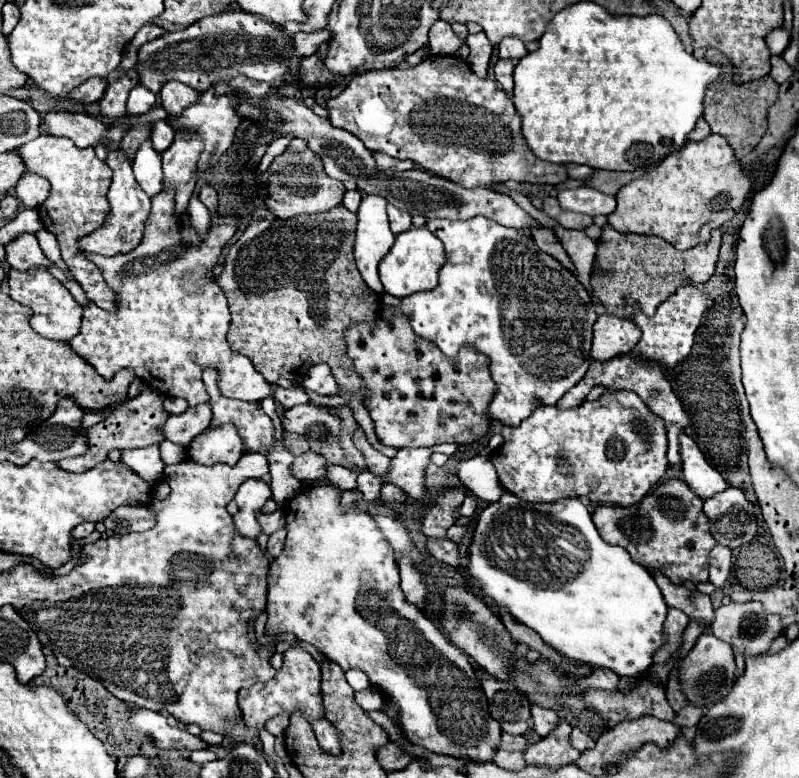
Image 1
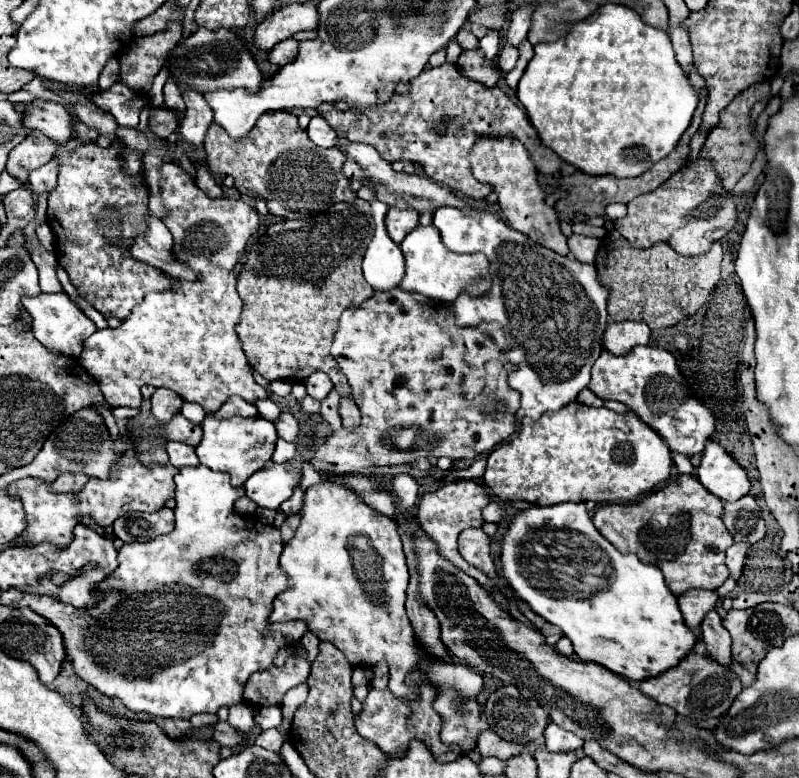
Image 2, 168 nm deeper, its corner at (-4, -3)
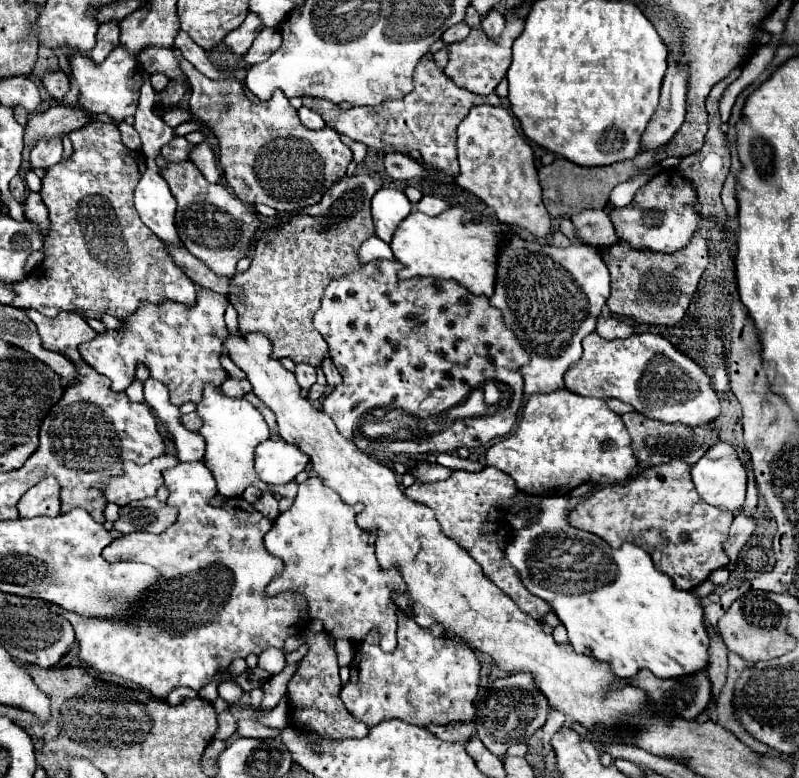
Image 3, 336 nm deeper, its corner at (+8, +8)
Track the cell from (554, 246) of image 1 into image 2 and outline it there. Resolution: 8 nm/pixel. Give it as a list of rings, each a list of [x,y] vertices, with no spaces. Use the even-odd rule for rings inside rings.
[[[513,136],[479,138],[471,148],[471,172],[475,180],[479,180],[481,184],[489,184],[493,192],[497,192],[497,202],[503,210],[503,218],[511,228],[523,232],[537,244],[557,254],[569,252],[567,238],[559,228],[559,216],[551,206],[547,206],[545,192],[537,180],[537,168],[529,158],[527,148],[523,148],[521,142],[517,142]]]

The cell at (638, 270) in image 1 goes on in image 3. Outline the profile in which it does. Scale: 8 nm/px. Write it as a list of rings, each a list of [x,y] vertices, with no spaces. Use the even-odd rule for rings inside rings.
[[[697,233],[691,243],[675,253],[633,249],[619,239],[609,247],[599,247],[599,255],[611,273],[611,295],[607,307],[611,313],[631,317],[647,325],[675,325],[683,319],[691,297],[707,269],[707,241]]]

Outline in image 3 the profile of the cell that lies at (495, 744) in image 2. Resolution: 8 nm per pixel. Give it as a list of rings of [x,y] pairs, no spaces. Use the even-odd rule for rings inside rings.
[[[467,723],[467,725],[445,725],[445,727],[435,727],[429,729],[433,735],[437,735],[443,741],[461,741],[467,743],[469,739],[475,737],[475,725]]]

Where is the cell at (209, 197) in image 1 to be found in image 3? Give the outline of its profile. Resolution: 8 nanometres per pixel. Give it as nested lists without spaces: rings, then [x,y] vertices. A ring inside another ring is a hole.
[[[175,137],[167,145],[161,147],[161,155],[165,161],[185,161],[191,155],[193,145],[185,137]]]

